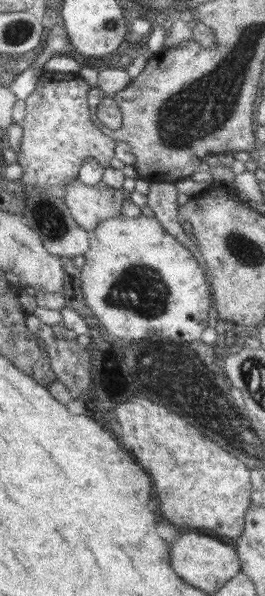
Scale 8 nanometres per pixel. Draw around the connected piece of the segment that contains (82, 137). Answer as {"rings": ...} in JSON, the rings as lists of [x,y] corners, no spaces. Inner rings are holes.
{"rings":[[[44,71],[37,82],[35,91],[25,100],[26,115],[20,123],[23,128],[21,138],[21,150],[17,154],[17,163],[23,169],[23,175],[17,180],[19,193],[27,193],[33,188],[43,190],[55,190],[63,197],[65,188],[78,178],[78,172],[87,159],[95,159],[101,167],[107,169],[110,160],[114,158],[116,141],[110,136],[103,134],[99,126],[91,118],[91,111],[87,98],[90,93],[90,86],[77,73],[55,73]]]}

